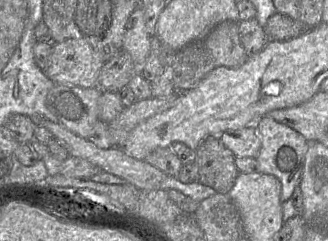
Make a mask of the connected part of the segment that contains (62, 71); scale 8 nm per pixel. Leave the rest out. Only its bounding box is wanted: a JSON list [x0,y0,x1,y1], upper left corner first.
[45,39,103,88]

